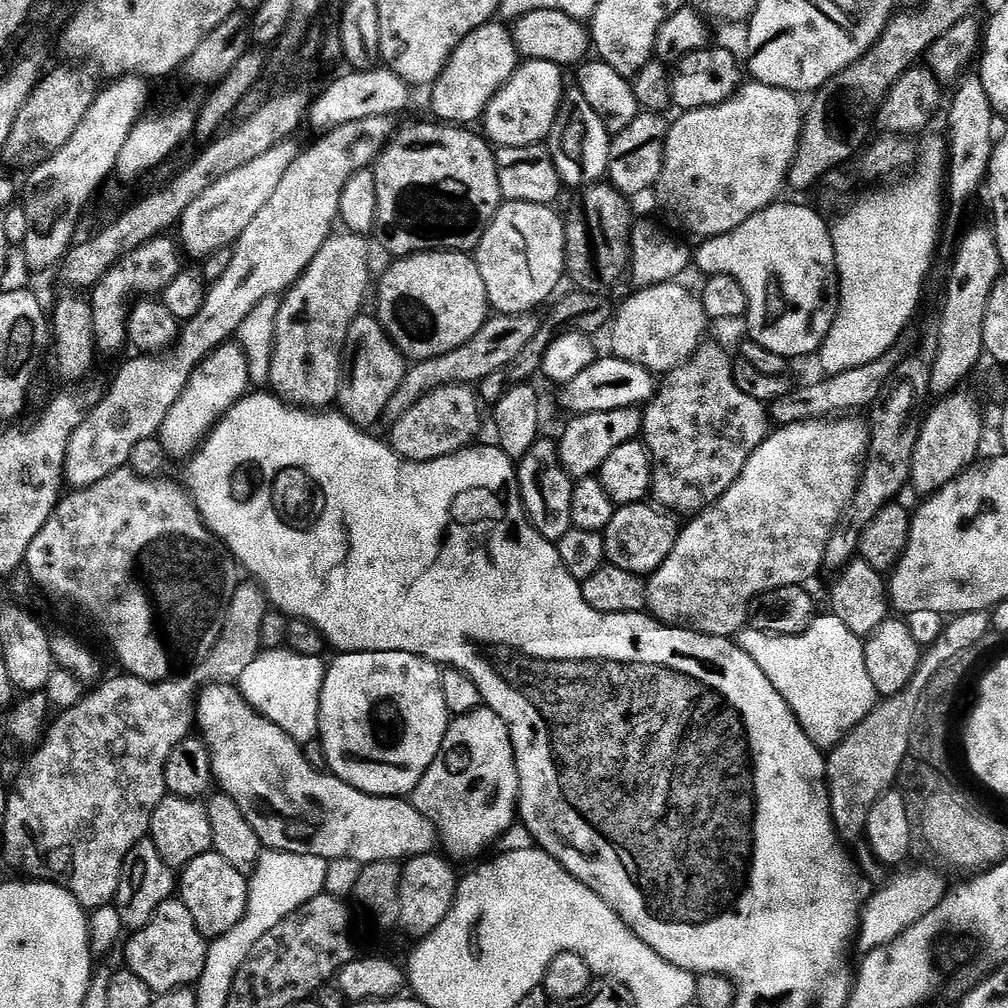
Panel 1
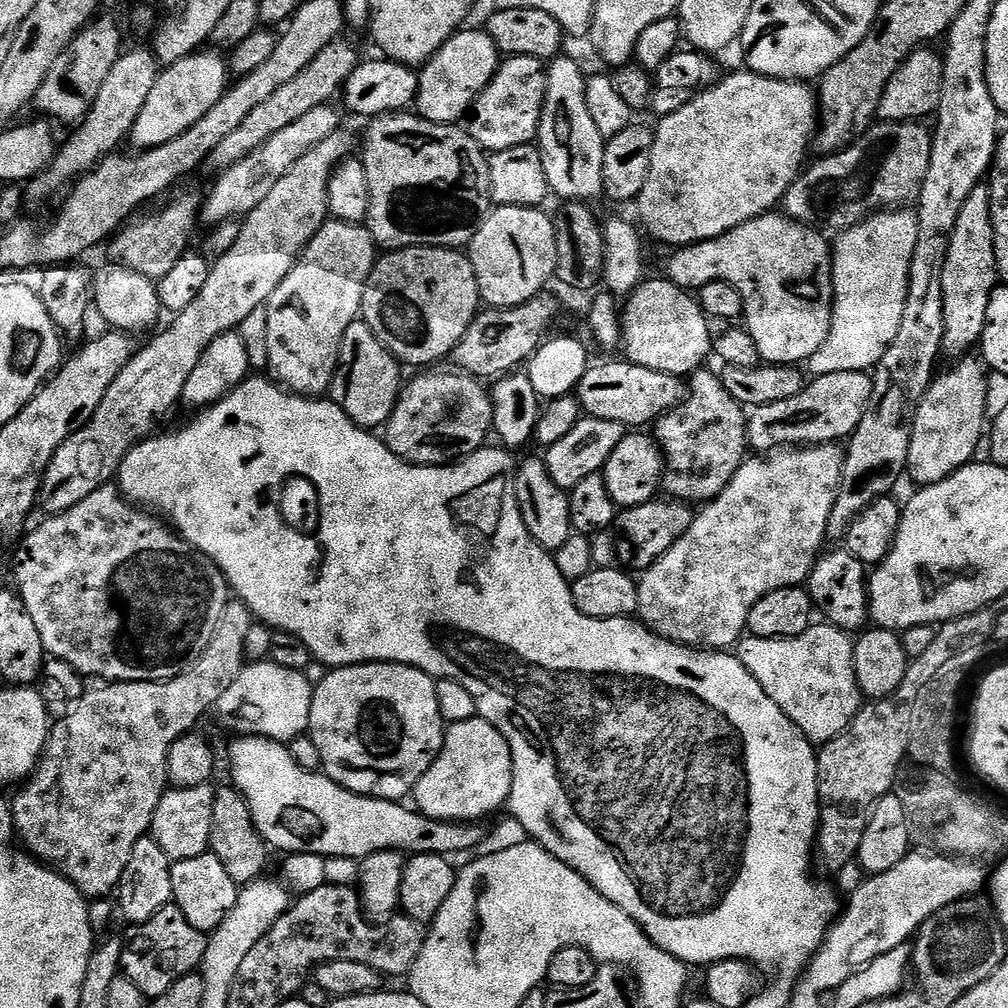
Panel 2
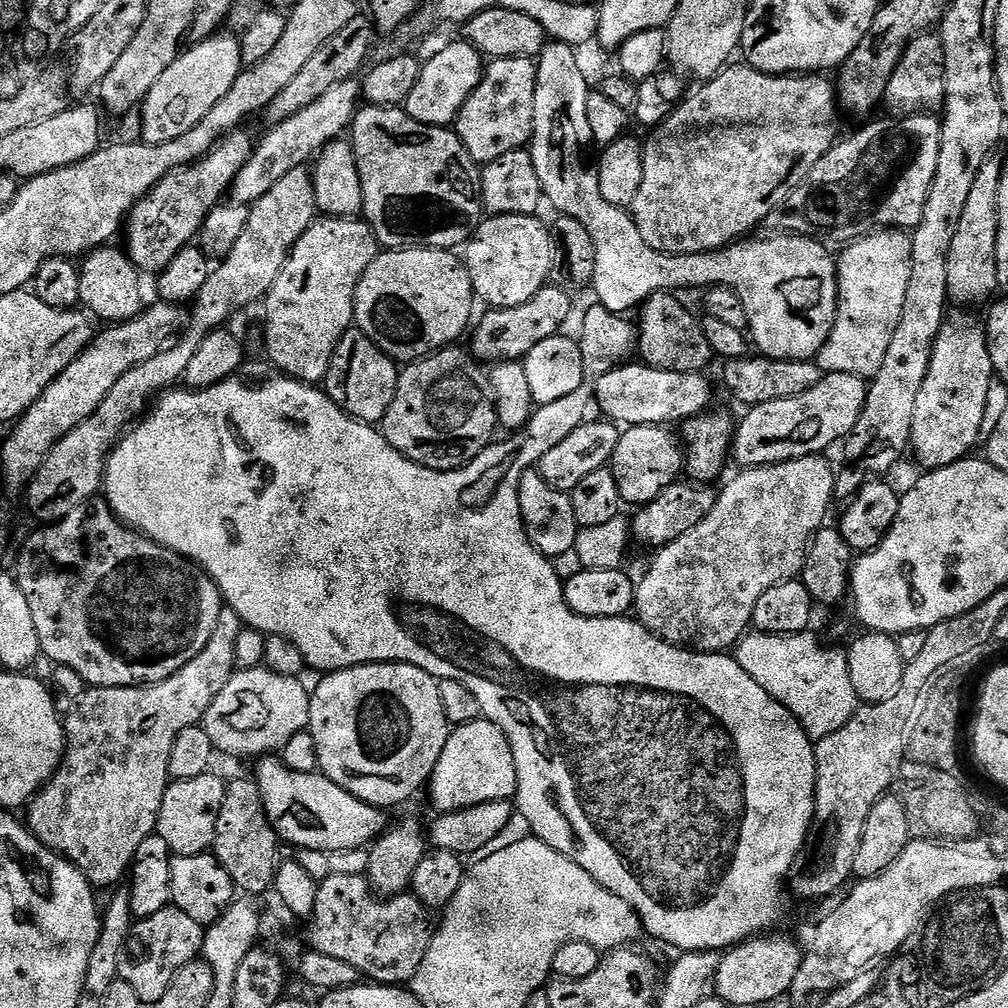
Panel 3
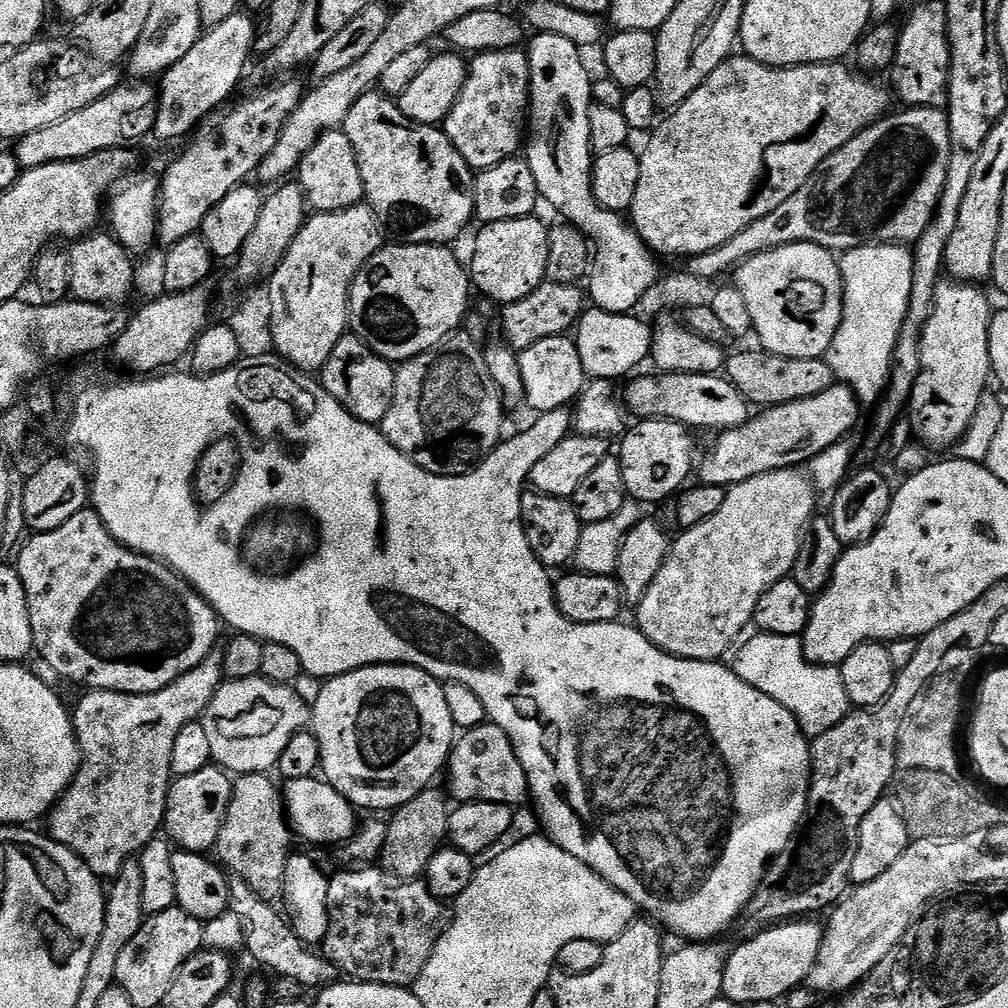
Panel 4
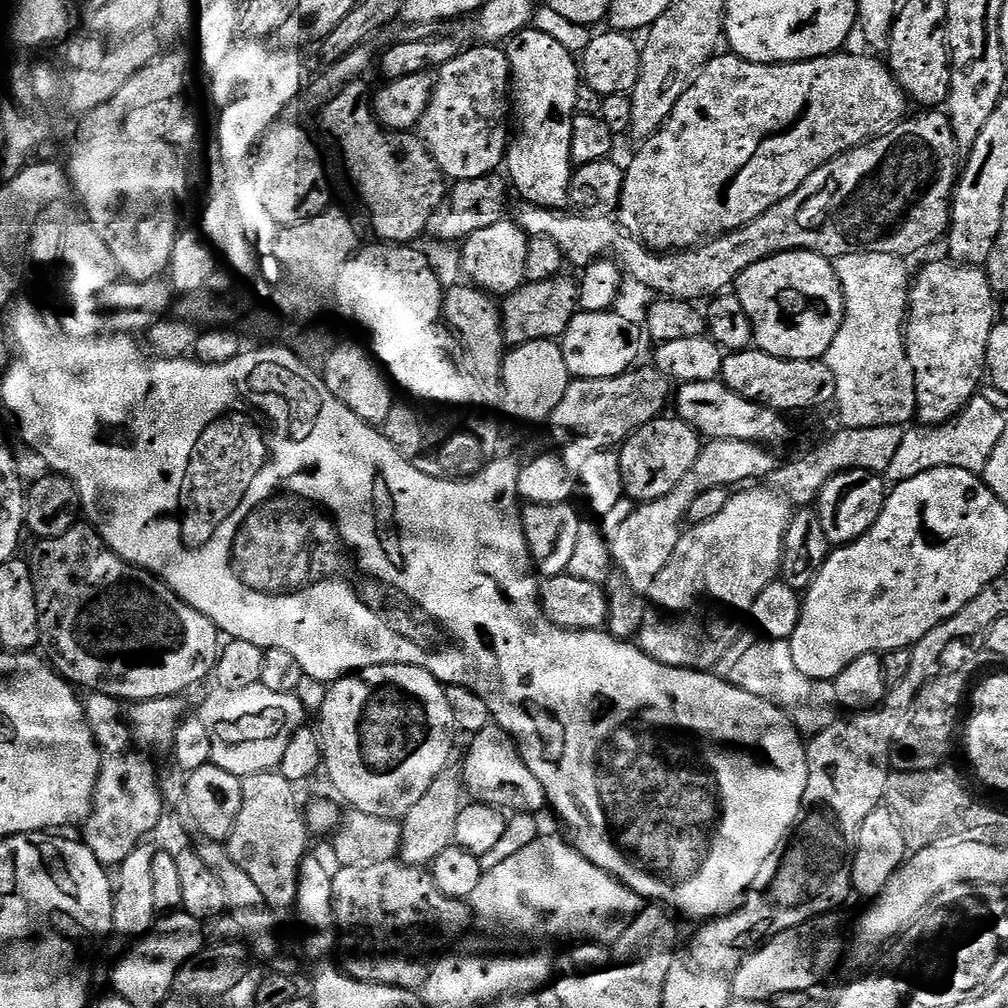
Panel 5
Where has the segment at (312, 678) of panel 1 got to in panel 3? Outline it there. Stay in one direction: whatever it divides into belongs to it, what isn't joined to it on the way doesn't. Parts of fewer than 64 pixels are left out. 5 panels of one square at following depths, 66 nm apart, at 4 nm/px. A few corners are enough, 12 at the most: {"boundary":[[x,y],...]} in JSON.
{"boundary":[[233,674],[202,721],[213,749],[263,758],[308,727],[310,692]]}

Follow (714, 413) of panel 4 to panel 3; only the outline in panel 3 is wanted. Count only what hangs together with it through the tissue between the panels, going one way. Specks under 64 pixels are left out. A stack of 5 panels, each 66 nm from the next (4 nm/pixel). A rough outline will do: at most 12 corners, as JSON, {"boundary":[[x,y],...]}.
{"boundary":[[624,362],[595,377],[609,421],[679,425],[709,411],[704,372]]}

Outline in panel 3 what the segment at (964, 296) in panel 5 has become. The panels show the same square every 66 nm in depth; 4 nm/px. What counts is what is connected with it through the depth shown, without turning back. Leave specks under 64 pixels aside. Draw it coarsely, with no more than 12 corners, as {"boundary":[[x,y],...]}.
{"boundary":[[945,323],[914,402],[911,455],[981,443],[994,381],[983,327]]}

